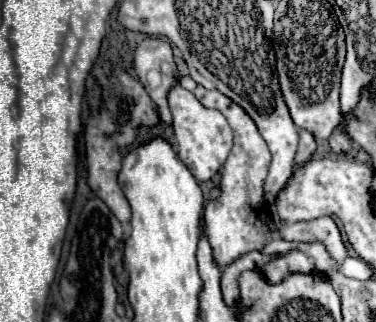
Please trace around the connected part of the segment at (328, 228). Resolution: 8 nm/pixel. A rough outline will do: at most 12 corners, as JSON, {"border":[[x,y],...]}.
{"border":[[332,217],[282,223],[284,241],[322,243],[336,263],[348,257]]}

